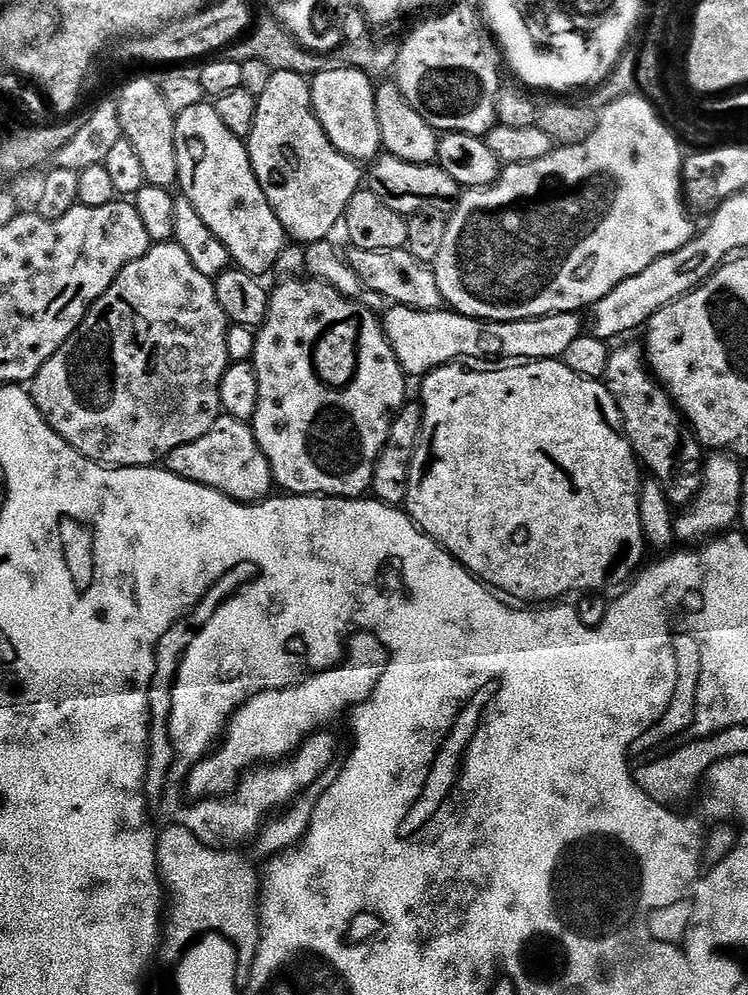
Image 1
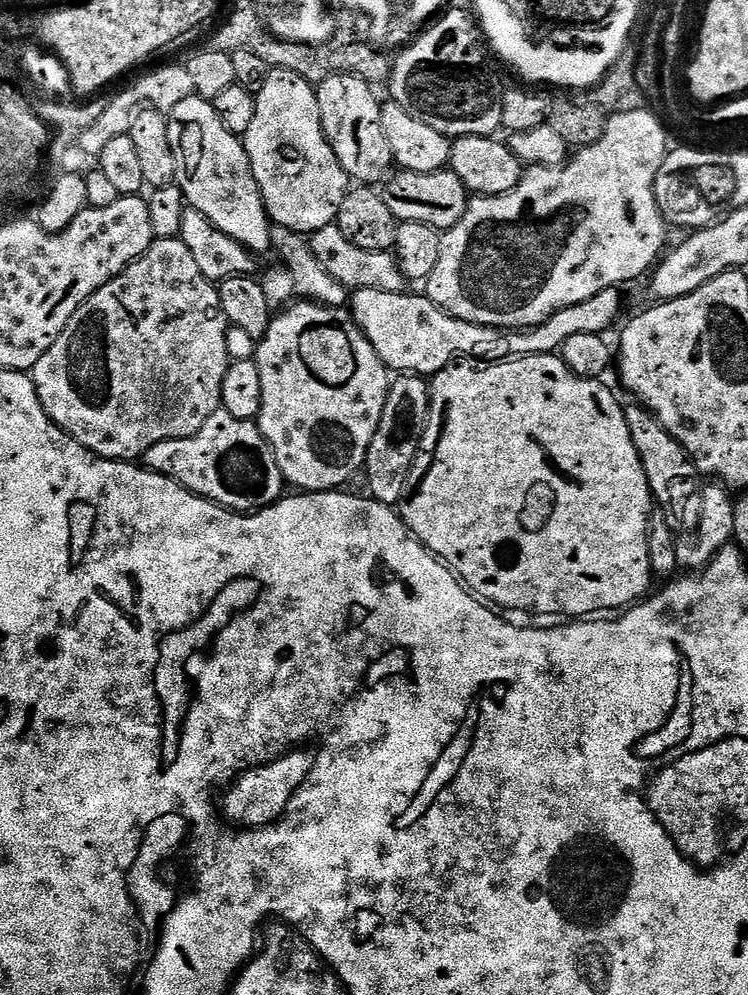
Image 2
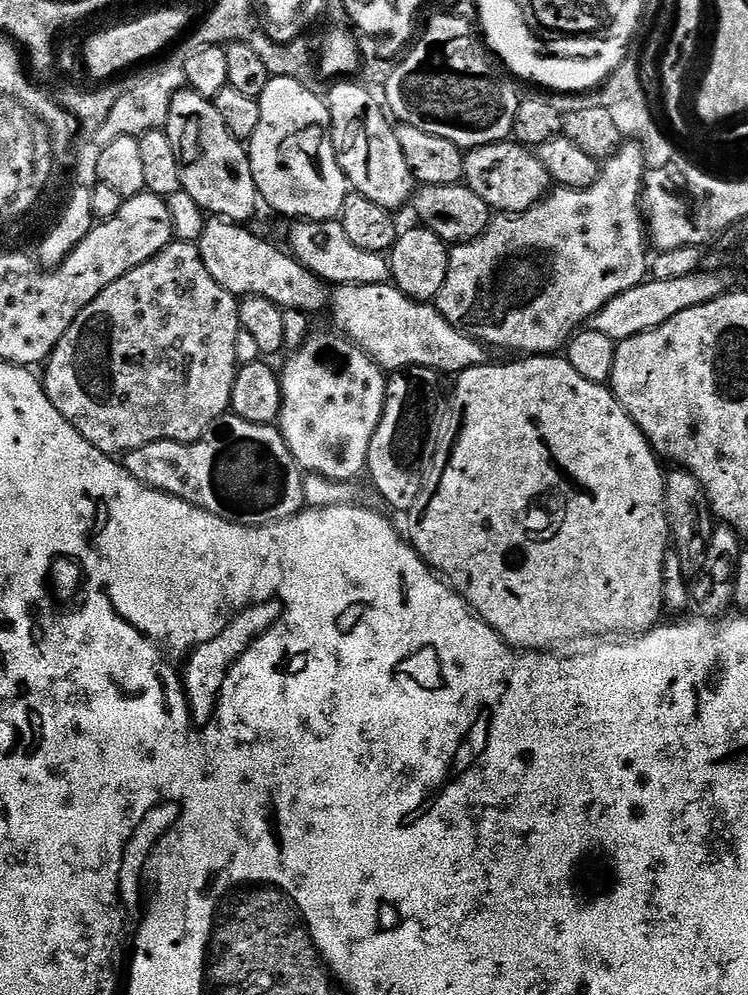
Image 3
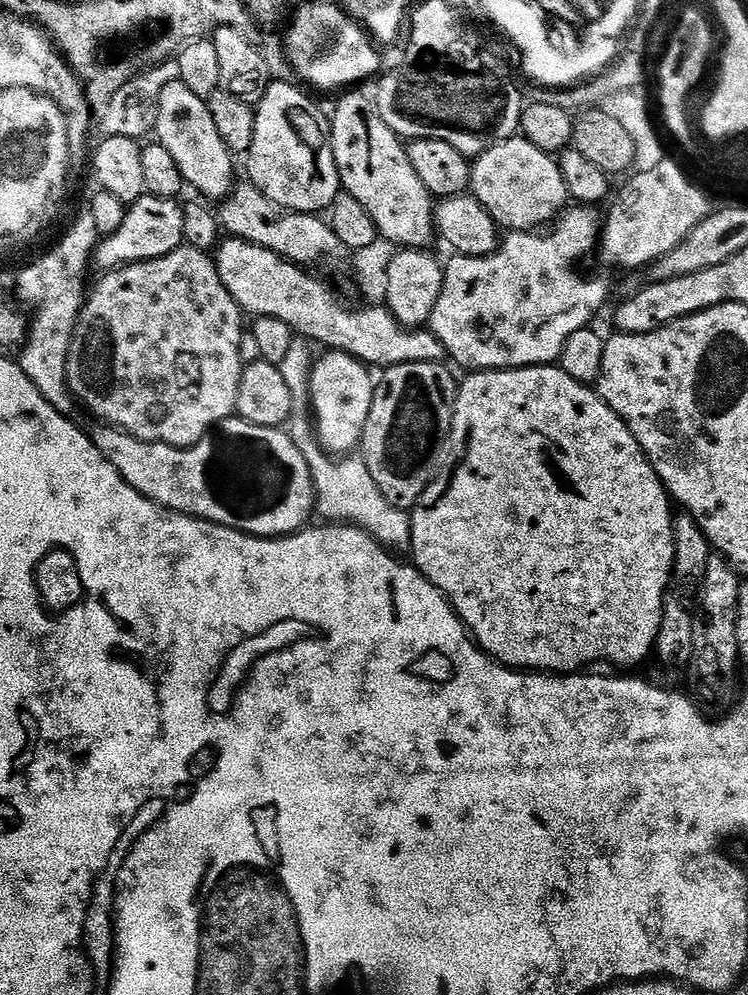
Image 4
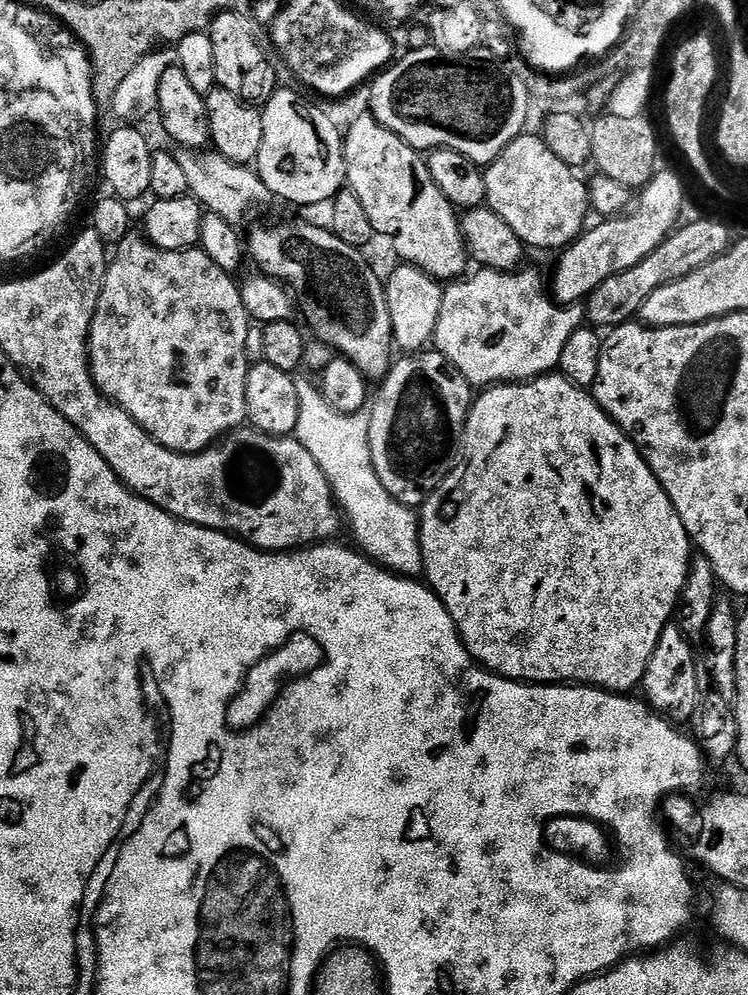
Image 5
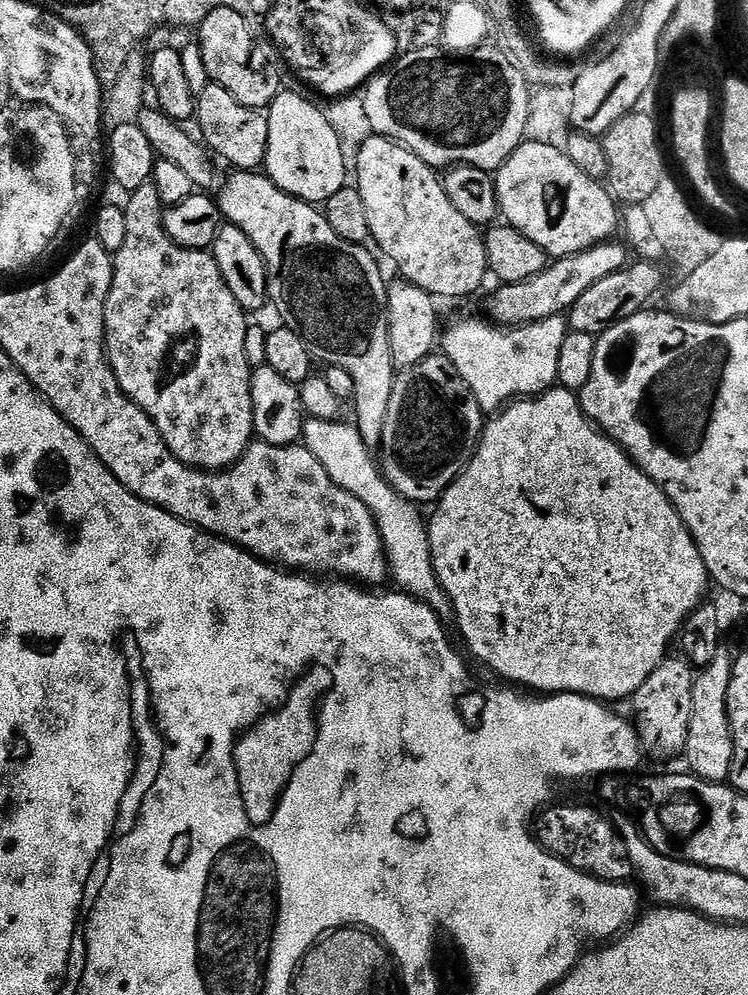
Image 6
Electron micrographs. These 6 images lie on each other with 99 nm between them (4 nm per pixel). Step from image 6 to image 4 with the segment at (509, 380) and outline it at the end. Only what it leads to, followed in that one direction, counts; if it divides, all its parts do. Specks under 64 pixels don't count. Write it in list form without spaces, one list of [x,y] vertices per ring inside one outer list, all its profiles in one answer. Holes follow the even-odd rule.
[[[572,206],[547,230],[509,231],[501,239],[499,250],[489,256],[453,255],[444,270],[438,306],[434,306],[434,314],[427,323],[442,342],[445,353],[468,368],[464,370],[481,372],[555,365],[562,354],[562,346],[566,346],[566,338],[589,327],[608,300],[606,281],[596,276],[583,276],[576,269],[580,260],[597,251],[600,243],[602,216],[596,212],[599,211],[592,206]]]

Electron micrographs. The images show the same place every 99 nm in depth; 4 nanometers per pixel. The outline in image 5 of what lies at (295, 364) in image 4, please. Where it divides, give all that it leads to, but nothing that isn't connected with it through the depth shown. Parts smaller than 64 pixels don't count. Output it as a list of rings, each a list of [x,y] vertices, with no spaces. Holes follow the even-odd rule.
[[[300,378],[296,380],[296,386],[300,409],[294,438],[306,446],[306,450],[310,450],[310,458],[314,458],[322,474],[326,474],[326,482],[330,482],[332,496],[336,499],[343,519],[356,535],[355,543],[359,551],[381,568],[395,572],[398,576],[419,577],[424,570],[420,521],[413,509],[407,508],[389,494],[386,486],[382,486],[382,478],[378,478],[374,470],[368,441],[368,412],[334,410],[313,381],[311,384]]]

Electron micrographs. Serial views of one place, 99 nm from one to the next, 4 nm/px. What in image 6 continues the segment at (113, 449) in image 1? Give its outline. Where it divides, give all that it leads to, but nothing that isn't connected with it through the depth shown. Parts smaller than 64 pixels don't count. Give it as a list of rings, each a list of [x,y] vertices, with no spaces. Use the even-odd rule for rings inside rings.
[[[151,182],[140,188],[131,189],[128,204],[123,205],[126,214],[126,242],[122,242],[122,250],[114,253],[112,261],[112,285],[110,294],[106,298],[104,311],[104,346],[108,363],[112,365],[112,372],[116,375],[118,386],[130,397],[144,413],[152,419],[158,434],[166,442],[166,446],[183,464],[197,470],[223,470],[231,468],[240,455],[253,443],[255,428],[254,406],[251,402],[251,378],[253,367],[246,358],[246,334],[250,325],[249,317],[244,307],[230,294],[230,286],[222,278],[222,270],[218,270],[216,259],[211,251],[198,248],[183,248],[176,244],[166,234],[164,229],[164,213],[158,198],[158,190],[154,190]]]

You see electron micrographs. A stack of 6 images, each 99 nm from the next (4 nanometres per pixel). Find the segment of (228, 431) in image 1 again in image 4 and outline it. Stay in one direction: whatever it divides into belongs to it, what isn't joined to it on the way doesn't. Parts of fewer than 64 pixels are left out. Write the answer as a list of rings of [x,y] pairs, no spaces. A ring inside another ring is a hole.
[[[241,418],[233,419],[231,424],[233,432],[228,432],[225,436],[209,434],[193,448],[151,444],[111,426],[96,426],[100,428],[91,429],[90,435],[102,458],[106,458],[106,462],[110,462],[110,466],[114,466],[118,474],[122,474],[126,483],[134,486],[138,494],[172,512],[197,516],[199,520],[236,528],[240,532],[248,532],[251,536],[275,538],[301,531],[311,521],[308,519],[314,516],[316,506],[316,491],[310,466],[306,466],[306,458],[302,458],[298,446],[288,437],[287,431],[279,427],[267,428],[249,424]]]

